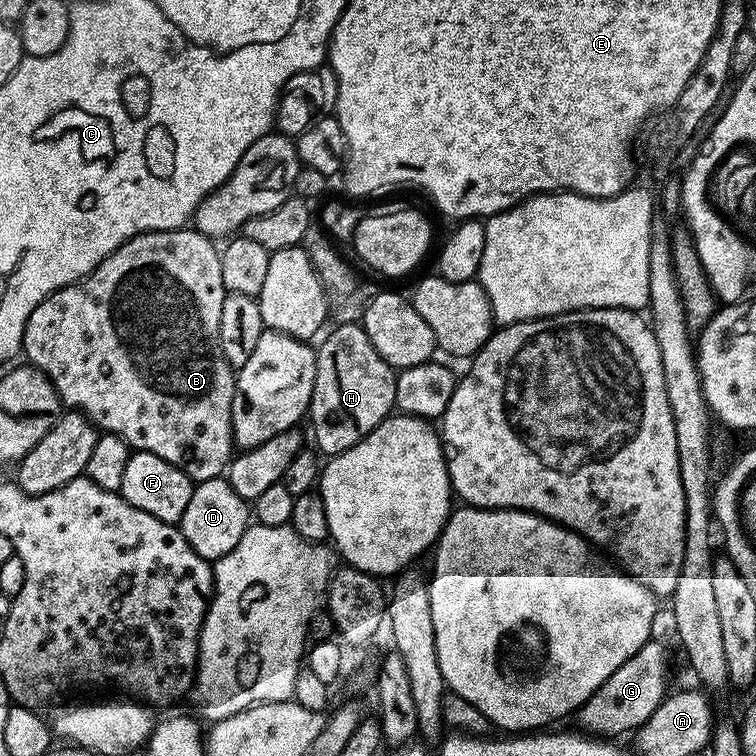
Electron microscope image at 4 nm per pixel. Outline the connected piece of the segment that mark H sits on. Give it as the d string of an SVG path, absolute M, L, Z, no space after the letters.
M359 323L337 324L316 348L316 373L310 405L315 447L325 457L350 450L373 432L396 408L397 373L374 350L366 330Z

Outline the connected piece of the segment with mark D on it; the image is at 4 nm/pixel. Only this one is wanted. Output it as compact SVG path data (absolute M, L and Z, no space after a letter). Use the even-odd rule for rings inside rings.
M227 479L201 480L195 485L190 494L190 502L186 505L186 514L182 514L178 525L180 532L190 542L190 546L203 560L214 562L234 546L238 546L238 538L250 527L250 504L241 498L228 485Z

